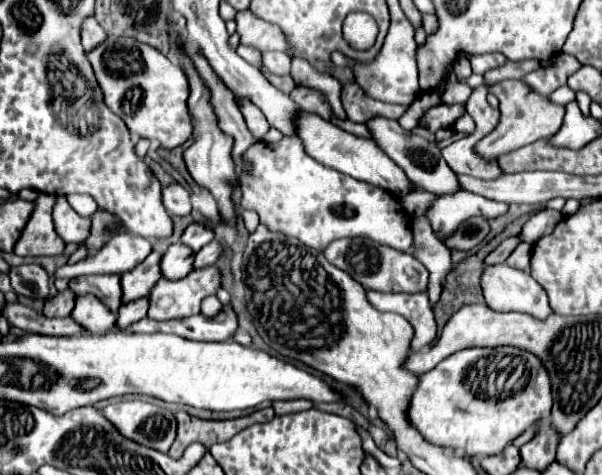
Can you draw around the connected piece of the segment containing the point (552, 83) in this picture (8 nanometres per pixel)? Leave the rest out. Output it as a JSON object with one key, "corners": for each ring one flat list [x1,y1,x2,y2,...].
{"corners":[[558,54,556,62,550,68,538,68,532,74,528,74,524,78,524,82,536,90,538,94,552,94,556,88,560,88,562,84,566,84,566,78,570,74,574,74,580,68,578,60,574,56,568,54]]}

